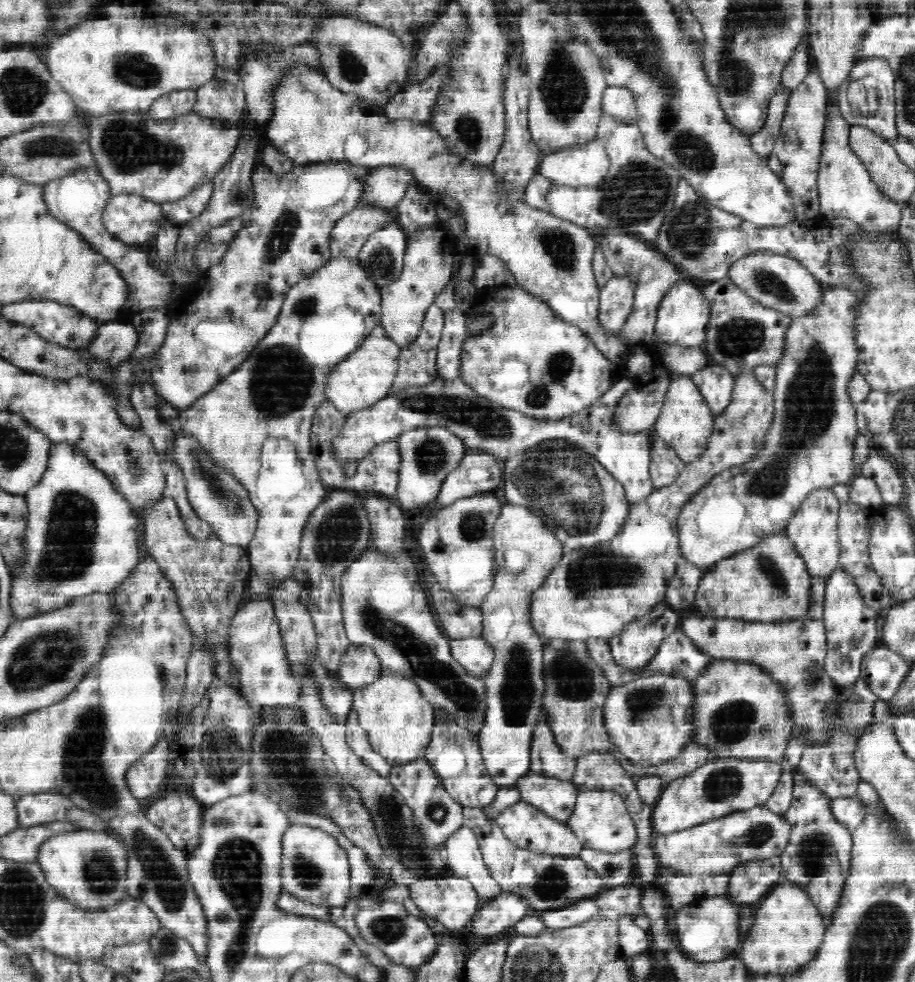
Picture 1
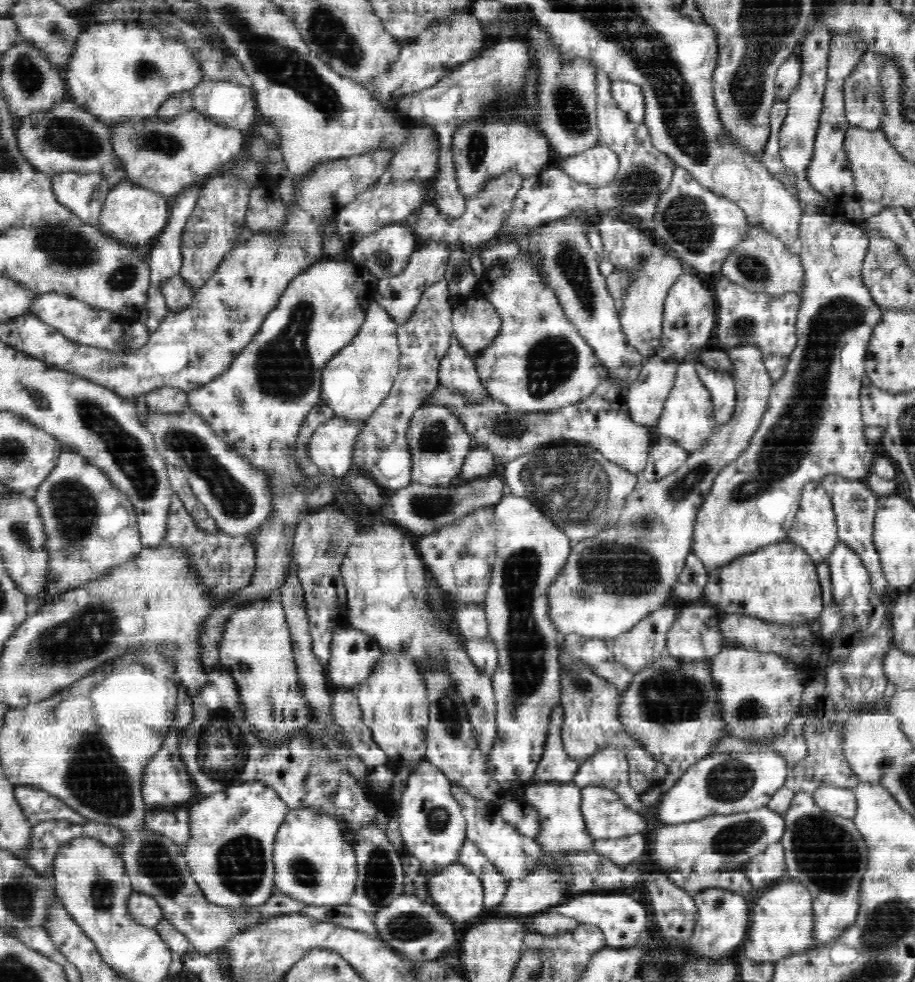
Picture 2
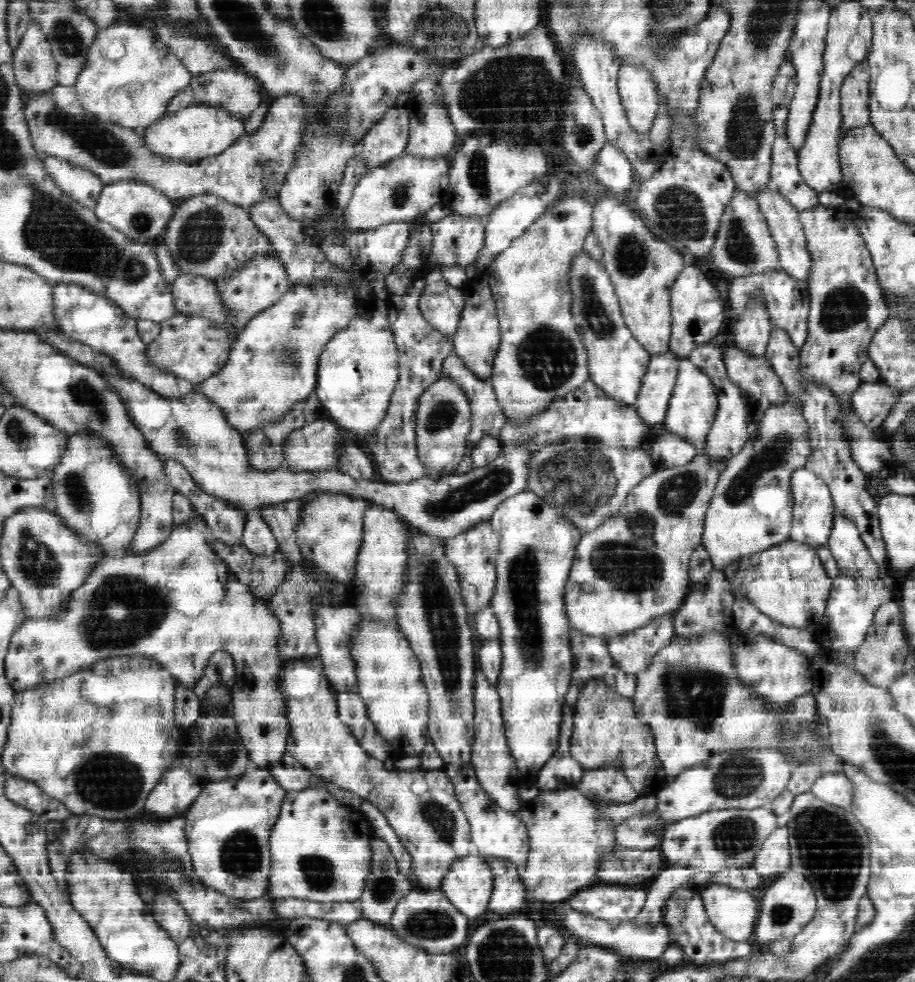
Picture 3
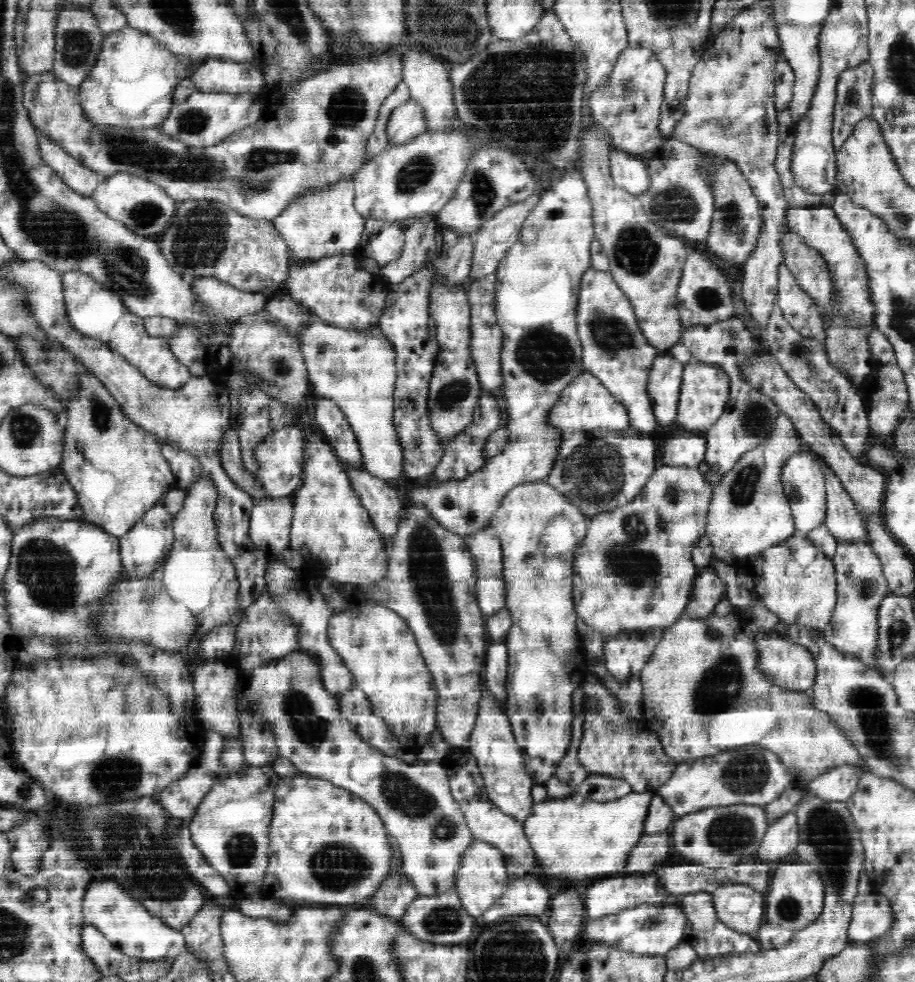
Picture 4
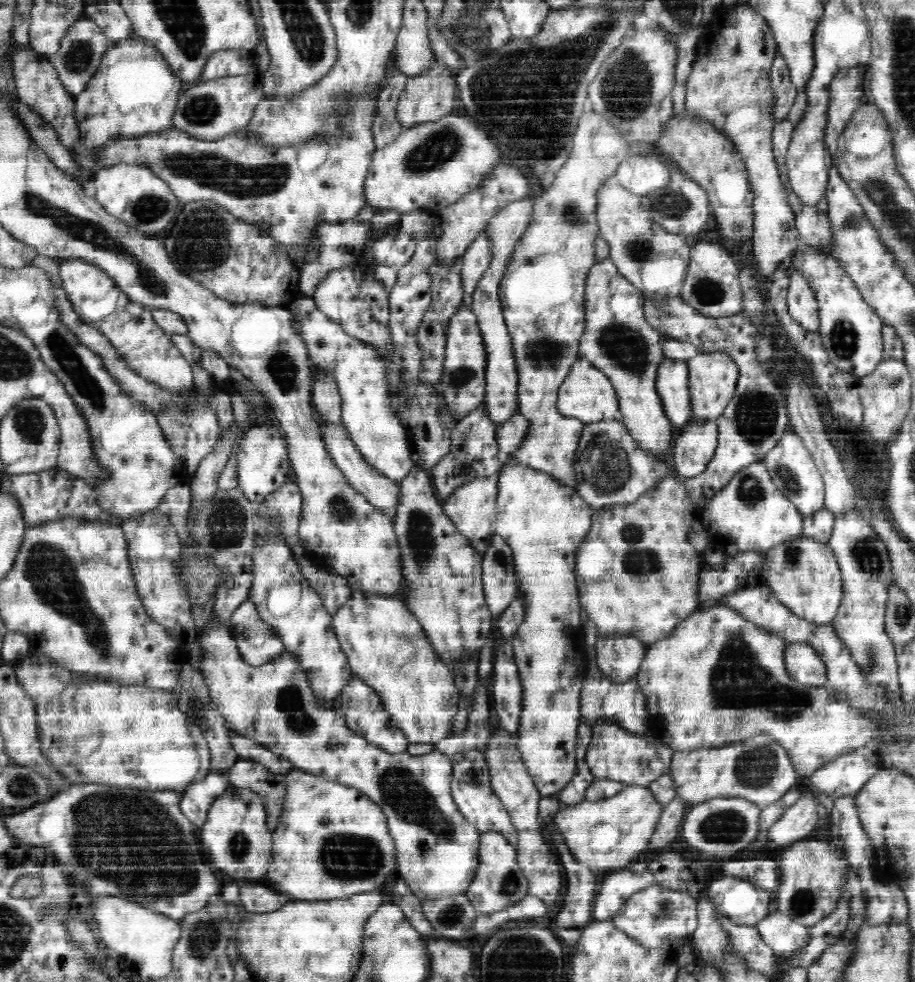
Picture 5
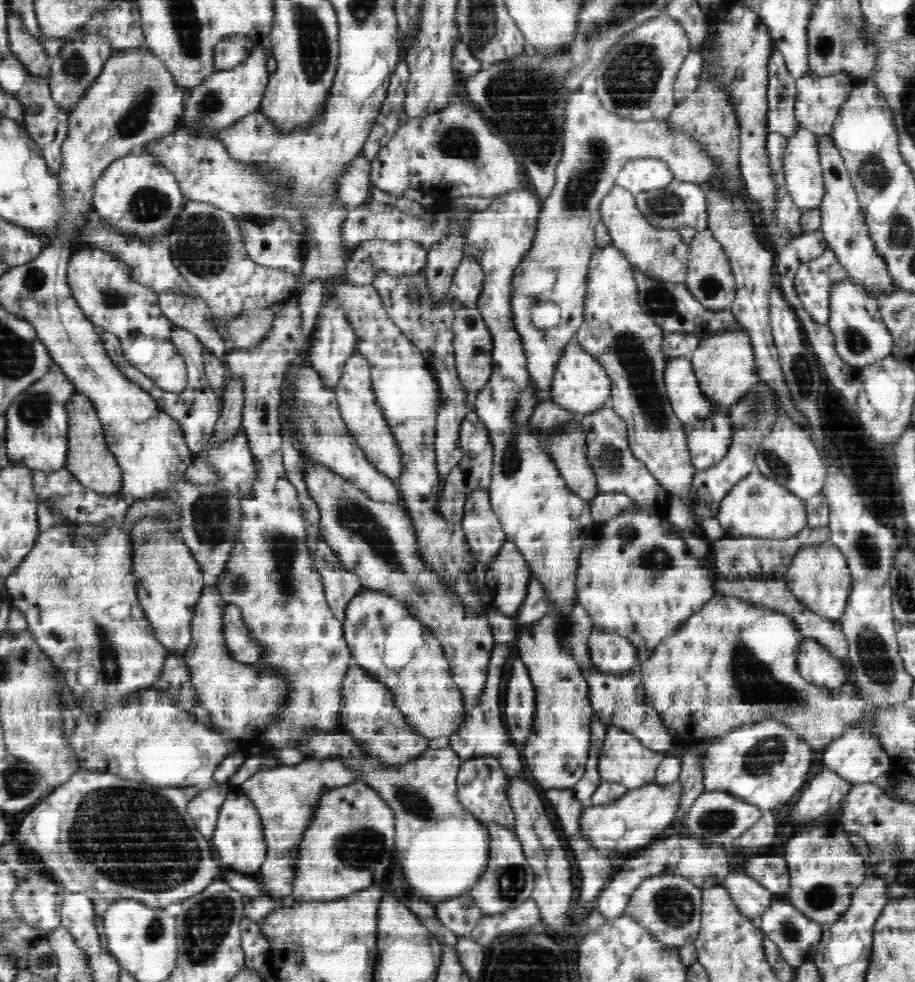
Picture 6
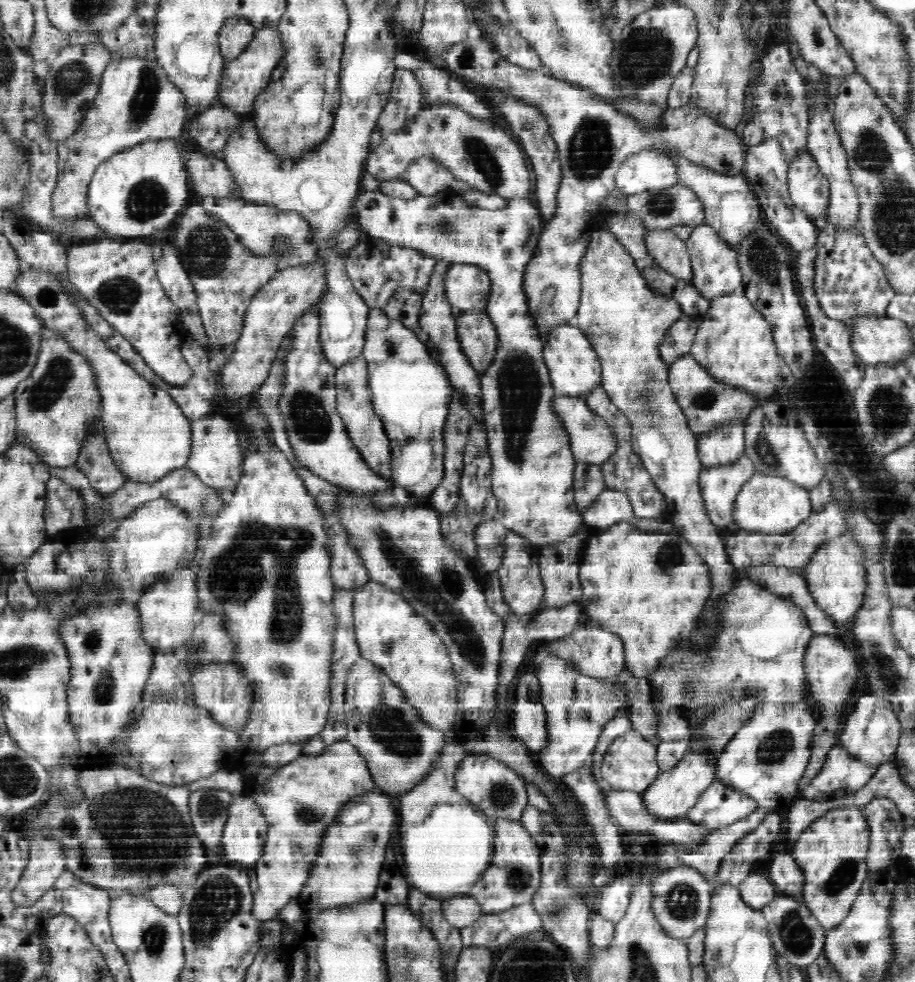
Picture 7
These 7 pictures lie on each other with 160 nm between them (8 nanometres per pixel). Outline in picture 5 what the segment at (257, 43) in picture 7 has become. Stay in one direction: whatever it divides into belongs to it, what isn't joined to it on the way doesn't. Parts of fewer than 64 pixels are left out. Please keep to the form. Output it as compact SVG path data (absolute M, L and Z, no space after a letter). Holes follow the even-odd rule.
M262 72L236 75L194 83L179 96L175 106L172 127L182 130L198 139L221 139L238 133L252 120L256 106L265 99Z

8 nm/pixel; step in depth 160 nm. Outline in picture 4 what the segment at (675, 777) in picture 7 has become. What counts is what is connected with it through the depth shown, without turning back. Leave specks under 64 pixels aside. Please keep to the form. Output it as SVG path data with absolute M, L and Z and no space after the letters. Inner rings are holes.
M633 791L624 798L600 803L584 799L580 794L574 793L571 797L562 798L559 801L546 799L534 804L532 814L523 822L523 827L535 859L539 862L540 870L547 874L550 885L562 886L562 884L556 884L556 880L576 882L576 880L622 870L640 837L643 836L643 826L647 820L648 807L652 798L651 793Z

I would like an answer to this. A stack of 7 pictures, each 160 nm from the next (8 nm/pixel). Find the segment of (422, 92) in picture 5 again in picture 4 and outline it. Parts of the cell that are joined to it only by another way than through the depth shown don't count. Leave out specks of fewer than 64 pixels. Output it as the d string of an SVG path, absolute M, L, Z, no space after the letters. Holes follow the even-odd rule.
M410 98L408 102L396 107L386 125L387 142L389 146L408 142L418 134L425 132L427 126L424 107Z

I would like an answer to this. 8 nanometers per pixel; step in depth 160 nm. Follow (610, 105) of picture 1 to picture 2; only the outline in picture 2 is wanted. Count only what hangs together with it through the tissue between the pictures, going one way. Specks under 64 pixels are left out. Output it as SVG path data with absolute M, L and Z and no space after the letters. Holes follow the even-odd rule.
M617 79L611 82L611 90L614 91L614 99L620 110L628 115L630 122L642 127L646 116L646 99L642 86L638 83Z

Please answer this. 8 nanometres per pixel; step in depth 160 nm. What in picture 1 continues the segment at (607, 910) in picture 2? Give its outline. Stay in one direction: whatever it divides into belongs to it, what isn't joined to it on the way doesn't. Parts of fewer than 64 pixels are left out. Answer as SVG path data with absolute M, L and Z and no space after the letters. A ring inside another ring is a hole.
M578 900L572 906L564 906L564 908L556 910L542 910L540 920L544 922L544 926L553 931L586 922L598 911L599 908L593 900ZM629 914L620 916L618 930L621 954L627 959L651 949L652 942L648 940L647 930L643 930L634 923L634 916Z

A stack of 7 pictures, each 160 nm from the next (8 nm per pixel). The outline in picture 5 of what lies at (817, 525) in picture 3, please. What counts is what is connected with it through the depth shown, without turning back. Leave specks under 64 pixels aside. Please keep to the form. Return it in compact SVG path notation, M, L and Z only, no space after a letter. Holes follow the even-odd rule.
M791 429L784 431L776 446L763 459L765 468L778 490L790 499L804 517L812 516L825 506L825 486L820 471L799 434Z

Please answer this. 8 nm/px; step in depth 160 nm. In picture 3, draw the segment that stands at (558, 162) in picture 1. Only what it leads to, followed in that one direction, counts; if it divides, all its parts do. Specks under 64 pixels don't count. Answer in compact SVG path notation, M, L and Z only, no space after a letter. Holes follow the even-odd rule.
M612 143L599 150L595 158L595 170L591 173L599 184L613 193L626 193L635 185L635 171L627 156Z

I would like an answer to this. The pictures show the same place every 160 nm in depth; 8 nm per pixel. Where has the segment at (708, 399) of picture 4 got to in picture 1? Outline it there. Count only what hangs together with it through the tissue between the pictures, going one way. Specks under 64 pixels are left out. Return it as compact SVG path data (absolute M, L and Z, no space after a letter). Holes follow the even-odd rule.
M680 375L673 378L654 427L659 438L667 442L680 459L690 463L704 452L714 430L715 417L690 375Z

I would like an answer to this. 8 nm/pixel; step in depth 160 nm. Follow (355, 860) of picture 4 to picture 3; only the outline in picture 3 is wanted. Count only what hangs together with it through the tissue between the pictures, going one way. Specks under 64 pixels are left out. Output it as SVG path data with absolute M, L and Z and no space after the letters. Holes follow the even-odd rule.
M308 786L300 791L286 792L284 803L281 804L280 814L277 816L276 822L273 823L269 838L269 851L271 852L271 875L269 878L269 888L267 896L270 898L301 898L313 900L314 902L353 902L360 906L359 898L363 894L366 880L371 874L372 862L372 840L375 838L375 831L368 826L367 818L359 811L352 810L350 806L337 800L335 794L324 788L324 786Z

